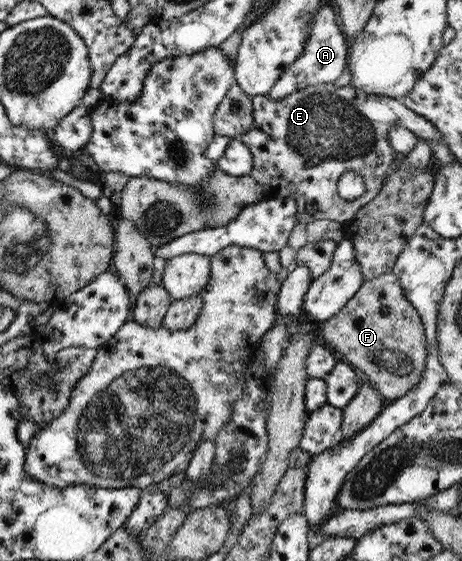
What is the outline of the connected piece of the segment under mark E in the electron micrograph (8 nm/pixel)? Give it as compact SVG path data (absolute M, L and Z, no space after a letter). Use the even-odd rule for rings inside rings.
M334 83L315 84L294 91L282 100L273 101L266 95L260 95L252 97L251 101L254 124L248 132L238 136L251 150L253 156L254 165L249 175L264 187L264 199L279 199L287 196L295 199L298 204L298 225L326 219L344 224L358 212L359 208L362 208L362 205L380 192L386 175L399 156L387 139L392 125L409 128L418 137L443 142L440 131L427 118L410 110L402 100L371 95L352 85L336 87ZM348 171L354 171L365 182L365 192L356 202L343 199L337 191L340 175Z

